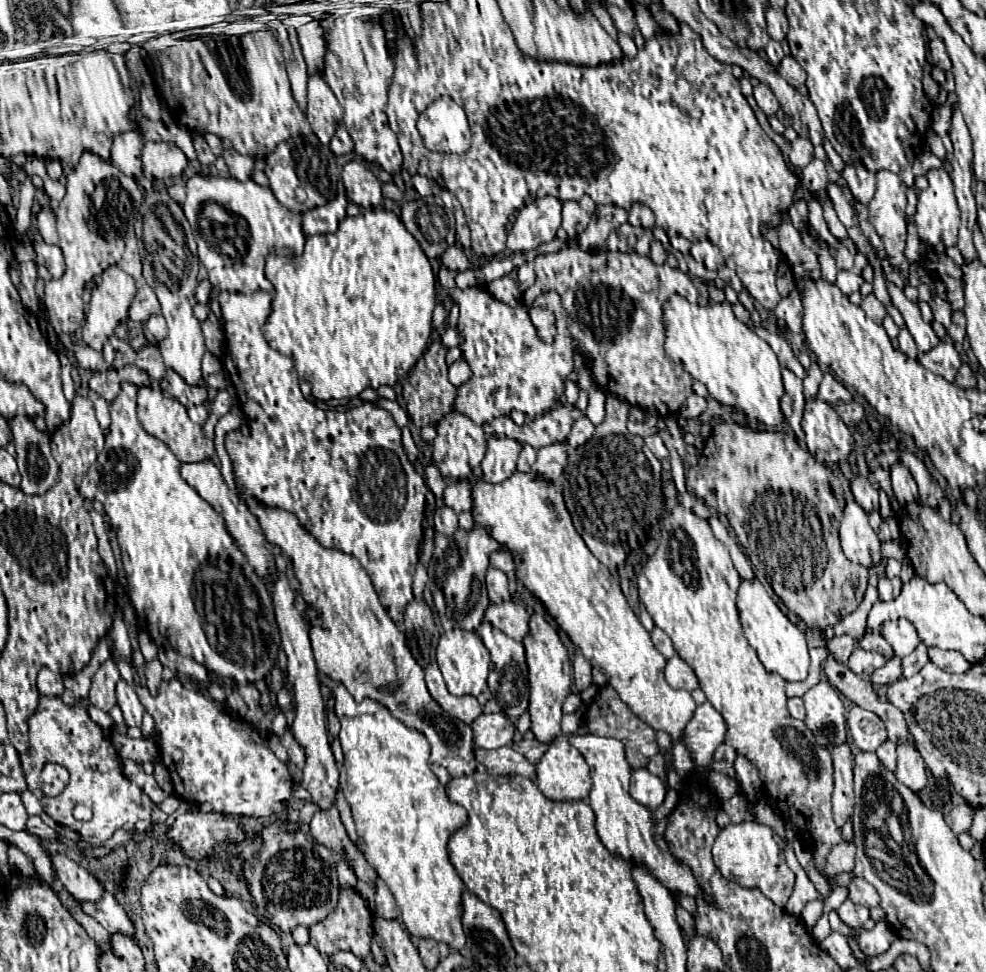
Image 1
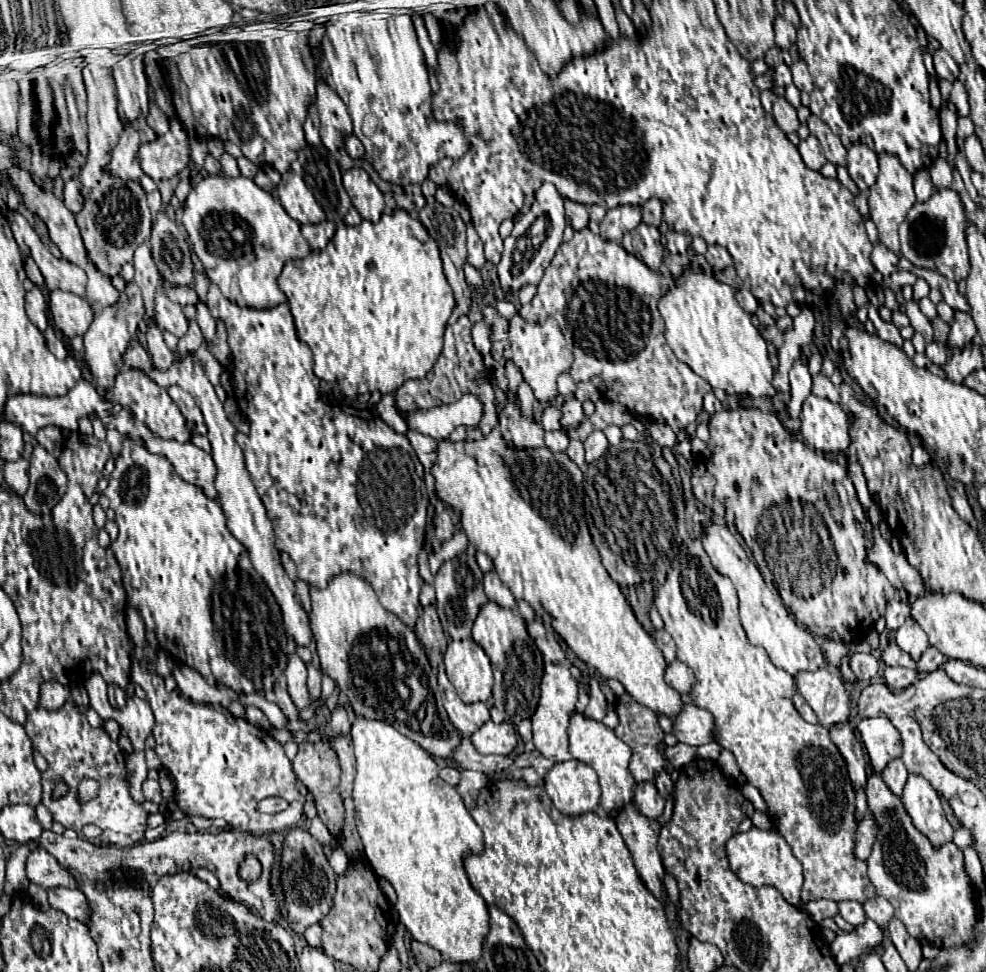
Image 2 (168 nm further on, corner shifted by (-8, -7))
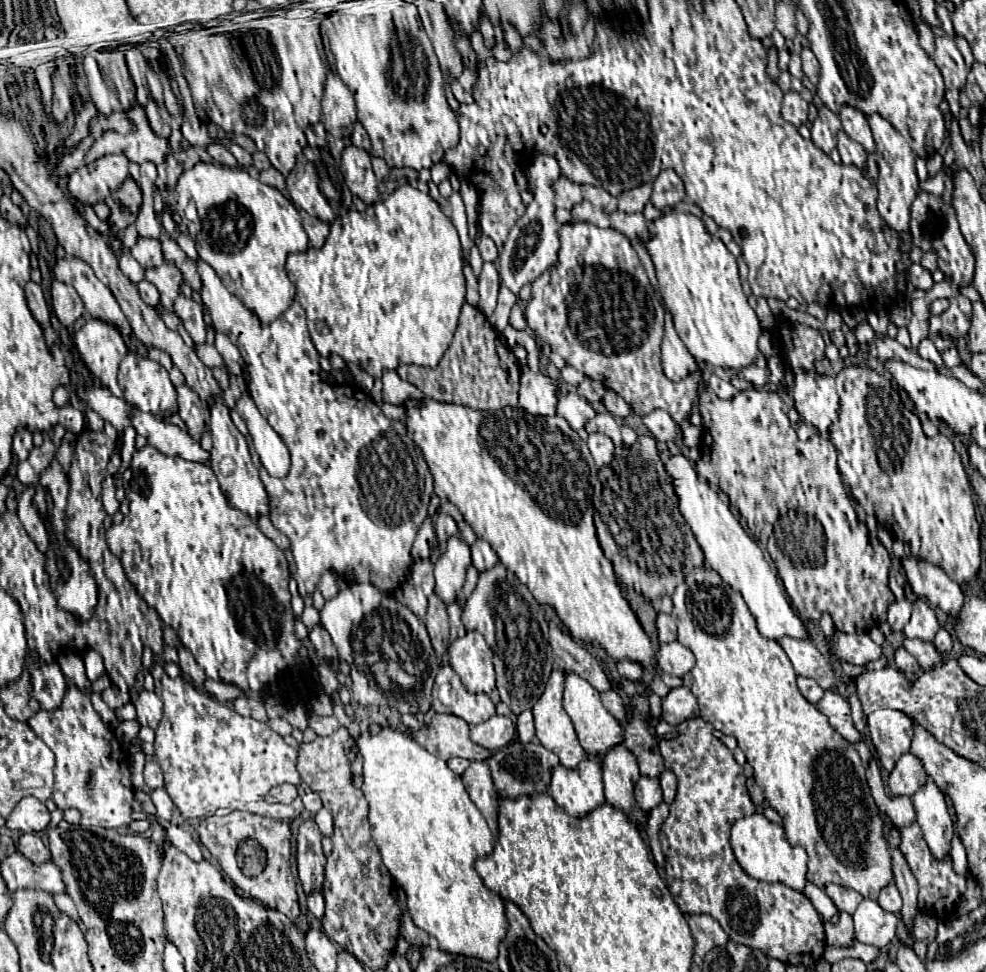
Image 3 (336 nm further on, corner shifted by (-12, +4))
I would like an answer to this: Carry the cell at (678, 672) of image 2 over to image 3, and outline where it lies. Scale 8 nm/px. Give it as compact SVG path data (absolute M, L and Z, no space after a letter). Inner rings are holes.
M673 641L673 643L661 645L661 649L659 649L659 665L661 665L663 673L683 677L685 673L689 673L693 669L695 657L687 647Z

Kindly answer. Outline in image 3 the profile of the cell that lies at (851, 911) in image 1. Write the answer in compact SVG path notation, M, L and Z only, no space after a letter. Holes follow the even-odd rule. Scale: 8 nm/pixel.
M827 885L823 891L831 897L831 901L835 903L835 907L839 911L855 913L857 905L863 901L863 897L857 891L849 889L849 887L843 887L843 885Z

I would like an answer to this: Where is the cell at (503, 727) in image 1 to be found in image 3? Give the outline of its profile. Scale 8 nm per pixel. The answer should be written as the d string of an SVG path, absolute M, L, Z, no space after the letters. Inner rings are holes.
M493 715L485 723L471 727L471 739L487 749L501 749L511 743L515 737L515 723L511 717L505 715Z

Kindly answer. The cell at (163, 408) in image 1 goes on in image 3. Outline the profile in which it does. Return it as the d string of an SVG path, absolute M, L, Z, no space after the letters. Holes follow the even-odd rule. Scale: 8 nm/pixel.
M127 353L119 367L119 387L123 389L125 399L141 411L151 411L153 415L173 415L177 413L177 391L169 379L169 373L157 363L137 353Z

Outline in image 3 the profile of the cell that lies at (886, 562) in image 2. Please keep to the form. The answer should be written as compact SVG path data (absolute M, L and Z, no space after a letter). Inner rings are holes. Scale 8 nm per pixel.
M903 557L903 569L907 583L917 597L925 597L933 607L943 609L947 615L957 615L963 605L961 587L951 581L941 569L921 561L921 557Z

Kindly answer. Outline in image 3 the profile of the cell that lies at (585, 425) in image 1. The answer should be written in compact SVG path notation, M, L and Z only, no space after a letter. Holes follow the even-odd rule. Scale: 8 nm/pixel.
M591 433L589 439L587 439L587 445L589 445L589 451L591 451L597 467L603 467L603 465L611 463L611 459L613 459L613 441L607 435Z

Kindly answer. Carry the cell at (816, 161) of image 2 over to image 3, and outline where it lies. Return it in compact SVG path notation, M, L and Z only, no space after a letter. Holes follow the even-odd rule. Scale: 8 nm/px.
M821 107L817 119L811 125L811 141L827 155L837 145L837 141L835 141L835 127L837 127L837 123L841 123L837 113L833 113L827 107Z

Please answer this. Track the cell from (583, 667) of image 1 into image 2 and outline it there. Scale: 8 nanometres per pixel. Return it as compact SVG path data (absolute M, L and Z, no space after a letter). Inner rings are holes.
M591 676L589 680L589 706L585 708L585 716L593 718L593 720L603 720L605 718L605 712L607 712L607 702L605 702L605 696L599 688L599 682Z

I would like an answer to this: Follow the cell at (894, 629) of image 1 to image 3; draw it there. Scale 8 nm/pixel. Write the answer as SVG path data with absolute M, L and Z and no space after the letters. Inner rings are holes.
M917 599L913 603L911 621L903 627L905 637L909 639L921 639L921 641L933 641L935 633L941 629L933 609L927 605L925 599Z

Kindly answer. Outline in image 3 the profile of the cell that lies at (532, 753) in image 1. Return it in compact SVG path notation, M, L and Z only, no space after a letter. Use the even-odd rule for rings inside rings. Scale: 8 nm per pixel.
M513 741L505 749L499 749L487 759L491 767L491 775L495 781L495 789L501 797L519 797L519 795L533 795L537 791L545 791L551 781L551 769L559 765L559 757L547 751L543 745L537 743L521 743Z

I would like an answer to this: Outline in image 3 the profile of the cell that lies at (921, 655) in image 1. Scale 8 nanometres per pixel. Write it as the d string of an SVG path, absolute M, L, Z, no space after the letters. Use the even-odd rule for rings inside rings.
M939 629L937 631L937 635L935 635L935 639L933 639L933 645L935 645L935 649L941 653L941 655L947 655L949 651L951 651L951 635L949 635L949 631L947 629Z

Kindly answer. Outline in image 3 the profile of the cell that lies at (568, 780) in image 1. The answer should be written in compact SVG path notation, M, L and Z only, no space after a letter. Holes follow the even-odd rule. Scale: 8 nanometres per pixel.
M583 759L575 769L557 765L553 769L549 793L571 817L587 815L591 809L605 803L601 765L593 759Z

